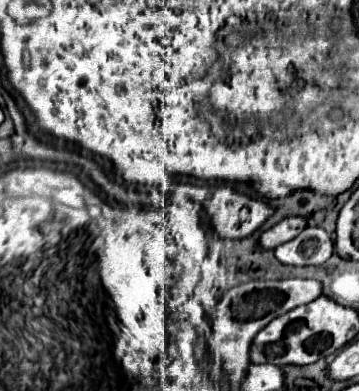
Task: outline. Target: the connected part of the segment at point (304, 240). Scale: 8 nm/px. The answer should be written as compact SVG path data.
M306 227L298 237L276 249L276 259L284 265L322 265L334 253L334 243L322 227Z

